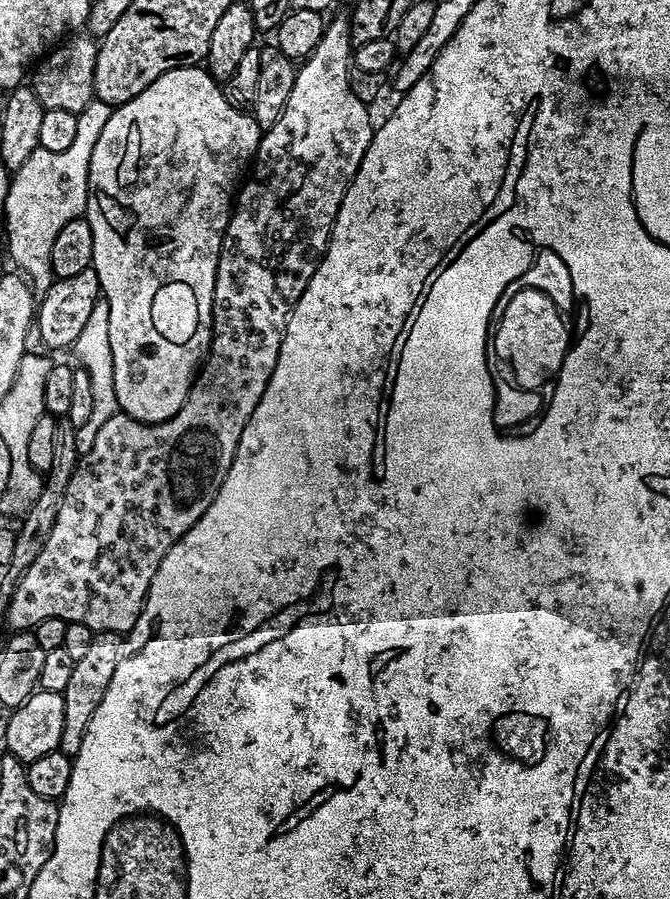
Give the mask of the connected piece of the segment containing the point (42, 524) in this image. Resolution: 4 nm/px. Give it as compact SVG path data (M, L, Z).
M62 416L57 419L53 433L53 465L45 475L38 494L38 502L34 502L34 506L30 506L30 510L19 521L20 528L15 529L14 562L11 571L13 577L20 577L30 566L34 566L38 554L42 554L46 541L50 539L50 530L54 530L54 518L58 518L58 506L62 506L62 498L66 494L70 478L73 477L73 472L79 464L80 455L76 450L76 430L77 428L68 417Z

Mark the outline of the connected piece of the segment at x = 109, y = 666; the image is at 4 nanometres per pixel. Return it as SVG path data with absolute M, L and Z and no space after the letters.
M98 632L93 635L86 655L76 660L74 675L70 677L70 682L62 694L64 725L58 749L62 754L75 758L78 750L82 750L82 738L86 734L86 726L90 726L90 718L94 718L94 710L98 710L98 702L102 702L102 694L106 694L106 690L110 686L110 678L114 678L114 670L118 670L118 662L121 659L121 633Z

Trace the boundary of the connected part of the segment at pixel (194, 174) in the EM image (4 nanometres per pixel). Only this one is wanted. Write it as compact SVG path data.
M193 66L190 68L175 68L174 70L166 70L166 74L162 74L158 78L154 78L154 82L150 82L150 86L146 86L146 90L142 90L142 94L138 94L134 98L130 98L130 102L113 107L109 121L102 129L102 134L98 137L98 142L94 145L93 153L90 156L89 176L88 176L88 205L86 218L90 222L90 230L94 230L94 254L92 255L91 268L98 274L98 282L100 283L100 291L103 299L108 300L110 306L110 353L113 354L114 366L114 390L117 394L117 406L119 411L125 416L134 418L143 424L161 424L164 420L169 420L174 414L178 414L178 410L182 410L182 406L186 402L186 398L192 389L192 381L198 375L198 369L201 367L202 361L207 357L208 349L212 342L212 303L214 302L214 282L218 274L218 258L222 250L222 242L224 241L224 231L228 225L228 219L232 217L232 209L234 207L234 197L238 191L238 185L241 183L242 177L245 175L246 169L253 163L256 155L256 147L260 145L260 137L262 130L258 126L258 122L247 112L240 112L234 106L230 106L230 102L226 102L223 87L213 78L212 73L204 66Z

